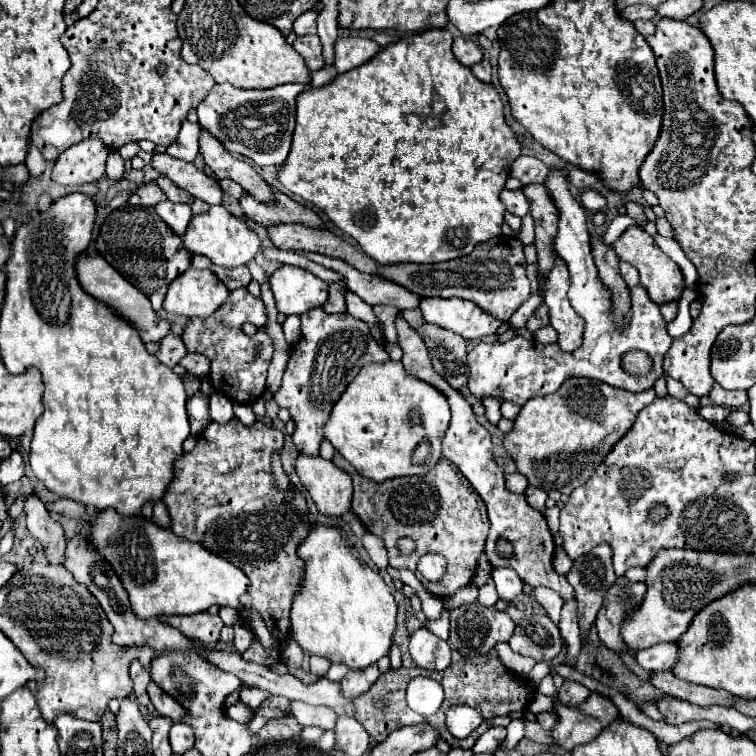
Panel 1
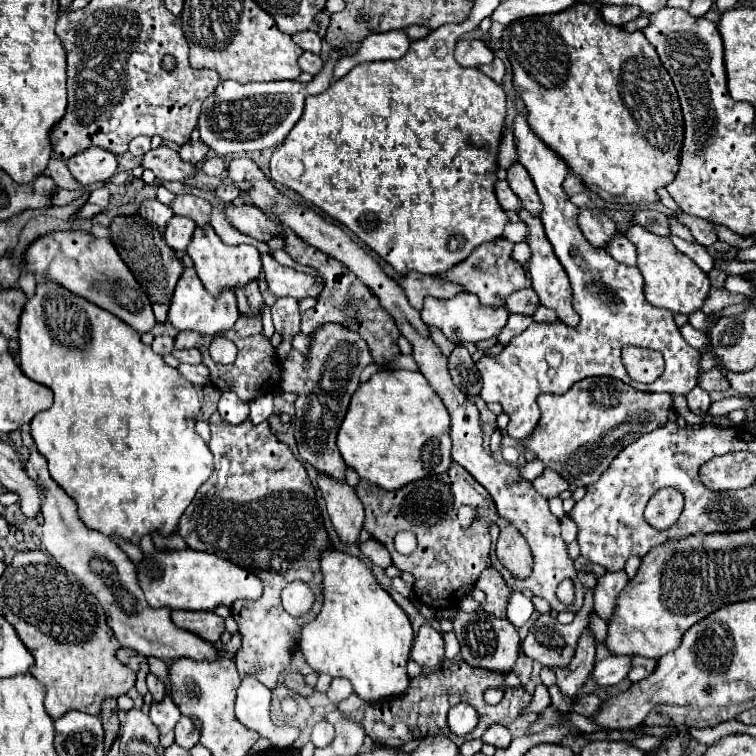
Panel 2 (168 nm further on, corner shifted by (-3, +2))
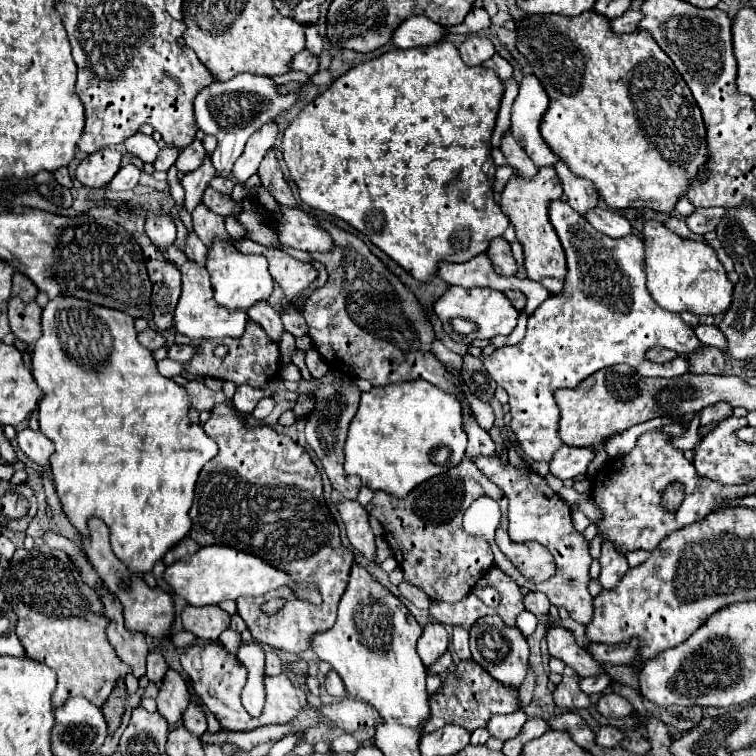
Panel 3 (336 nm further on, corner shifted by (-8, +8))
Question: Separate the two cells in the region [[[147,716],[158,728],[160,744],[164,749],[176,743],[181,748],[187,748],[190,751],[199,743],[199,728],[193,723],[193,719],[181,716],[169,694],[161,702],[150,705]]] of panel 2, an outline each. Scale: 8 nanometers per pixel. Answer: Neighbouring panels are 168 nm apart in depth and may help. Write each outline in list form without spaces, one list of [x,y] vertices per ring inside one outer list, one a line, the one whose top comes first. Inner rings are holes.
[[[169,694],[161,702],[154,702],[150,705],[147,716],[158,728],[161,746],[164,749],[172,746],[175,743],[176,723],[180,720],[181,714]]]
[[[181,716],[175,727],[175,743],[189,751],[200,740],[199,728],[193,723],[193,719]]]

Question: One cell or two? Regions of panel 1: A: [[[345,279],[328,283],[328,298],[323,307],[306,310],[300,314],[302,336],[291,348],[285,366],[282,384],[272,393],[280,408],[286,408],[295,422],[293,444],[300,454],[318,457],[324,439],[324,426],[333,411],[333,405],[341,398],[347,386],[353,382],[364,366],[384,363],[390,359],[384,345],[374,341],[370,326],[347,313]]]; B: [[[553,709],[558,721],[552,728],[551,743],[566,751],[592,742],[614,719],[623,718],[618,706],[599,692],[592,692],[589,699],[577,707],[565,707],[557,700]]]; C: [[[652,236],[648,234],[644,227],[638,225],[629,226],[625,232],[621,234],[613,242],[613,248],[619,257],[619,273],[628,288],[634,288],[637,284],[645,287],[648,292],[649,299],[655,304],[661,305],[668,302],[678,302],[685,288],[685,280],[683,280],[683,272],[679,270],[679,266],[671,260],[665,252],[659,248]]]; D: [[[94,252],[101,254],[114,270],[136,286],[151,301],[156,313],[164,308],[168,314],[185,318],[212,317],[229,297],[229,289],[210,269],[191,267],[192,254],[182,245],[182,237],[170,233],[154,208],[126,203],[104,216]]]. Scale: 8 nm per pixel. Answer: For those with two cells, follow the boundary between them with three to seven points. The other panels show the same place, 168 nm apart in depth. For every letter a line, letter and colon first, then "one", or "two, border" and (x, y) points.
A: two, border (322, 307), (327, 313), (346, 313)
B: one
C: two, border (620, 260), (625, 259), (638, 271), (640, 283)
D: two, border (190, 267), (168, 286), (162, 307)

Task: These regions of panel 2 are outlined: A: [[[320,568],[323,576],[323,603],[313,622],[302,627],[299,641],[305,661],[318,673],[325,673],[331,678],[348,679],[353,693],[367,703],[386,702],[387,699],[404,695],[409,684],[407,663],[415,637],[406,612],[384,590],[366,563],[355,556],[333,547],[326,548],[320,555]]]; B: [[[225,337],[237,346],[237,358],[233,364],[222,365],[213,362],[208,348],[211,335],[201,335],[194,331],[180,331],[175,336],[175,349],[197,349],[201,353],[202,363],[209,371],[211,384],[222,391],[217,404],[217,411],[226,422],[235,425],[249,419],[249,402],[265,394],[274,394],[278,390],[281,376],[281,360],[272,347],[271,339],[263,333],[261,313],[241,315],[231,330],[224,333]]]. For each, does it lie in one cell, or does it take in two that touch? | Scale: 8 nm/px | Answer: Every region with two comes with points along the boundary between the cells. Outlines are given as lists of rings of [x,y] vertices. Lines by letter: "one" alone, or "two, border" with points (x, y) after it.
A: one
B: two, border (222, 393), (225, 390), (231, 390), (248, 403)

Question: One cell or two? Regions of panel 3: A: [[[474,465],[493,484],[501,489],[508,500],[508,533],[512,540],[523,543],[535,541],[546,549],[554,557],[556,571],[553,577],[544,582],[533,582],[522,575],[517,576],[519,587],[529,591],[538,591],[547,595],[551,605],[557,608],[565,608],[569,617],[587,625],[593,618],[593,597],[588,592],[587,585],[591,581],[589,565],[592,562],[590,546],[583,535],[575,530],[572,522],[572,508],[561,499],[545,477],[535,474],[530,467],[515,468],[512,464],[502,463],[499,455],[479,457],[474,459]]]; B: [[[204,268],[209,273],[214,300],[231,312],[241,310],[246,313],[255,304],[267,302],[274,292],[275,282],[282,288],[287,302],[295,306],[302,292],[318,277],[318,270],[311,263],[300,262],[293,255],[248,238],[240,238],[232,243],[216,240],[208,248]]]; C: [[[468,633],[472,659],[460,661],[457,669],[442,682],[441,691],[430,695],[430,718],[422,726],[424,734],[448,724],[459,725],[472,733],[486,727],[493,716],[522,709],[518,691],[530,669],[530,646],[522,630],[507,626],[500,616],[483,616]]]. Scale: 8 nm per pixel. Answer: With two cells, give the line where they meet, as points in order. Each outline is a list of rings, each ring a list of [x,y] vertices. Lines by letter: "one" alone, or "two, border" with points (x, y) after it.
A: one
B: two, border (232, 242), (243, 253), (260, 253), (266, 259), (268, 270), (275, 281)
C: two, border (472, 658), (494, 679), (518, 690)

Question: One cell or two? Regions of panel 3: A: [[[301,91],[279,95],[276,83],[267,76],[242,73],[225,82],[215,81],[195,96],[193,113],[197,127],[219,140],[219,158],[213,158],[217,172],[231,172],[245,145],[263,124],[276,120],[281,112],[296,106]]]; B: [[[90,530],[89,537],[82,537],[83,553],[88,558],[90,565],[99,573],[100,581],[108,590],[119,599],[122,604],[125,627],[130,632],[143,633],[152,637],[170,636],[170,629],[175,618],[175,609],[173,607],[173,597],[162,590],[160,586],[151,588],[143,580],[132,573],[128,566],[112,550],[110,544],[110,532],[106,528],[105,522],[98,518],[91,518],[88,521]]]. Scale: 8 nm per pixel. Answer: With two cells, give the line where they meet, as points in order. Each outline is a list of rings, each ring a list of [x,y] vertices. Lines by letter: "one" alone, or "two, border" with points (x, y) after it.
A: one
B: one

